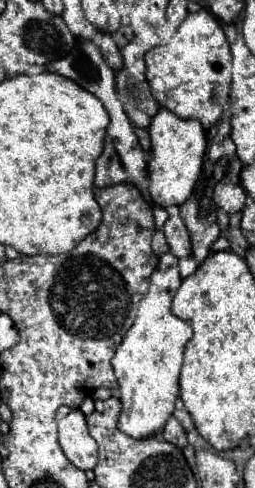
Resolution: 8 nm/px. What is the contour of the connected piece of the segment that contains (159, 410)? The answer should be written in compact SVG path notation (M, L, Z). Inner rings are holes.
M168 251L160 257L158 267L150 277L150 289L140 301L138 315L126 337L122 339L112 367L118 377L116 397L122 403L118 429L134 439L158 435L174 413L174 403L180 395L180 369L184 363L184 347L192 339L192 327L170 311L170 301L182 277L178 273L178 257Z

